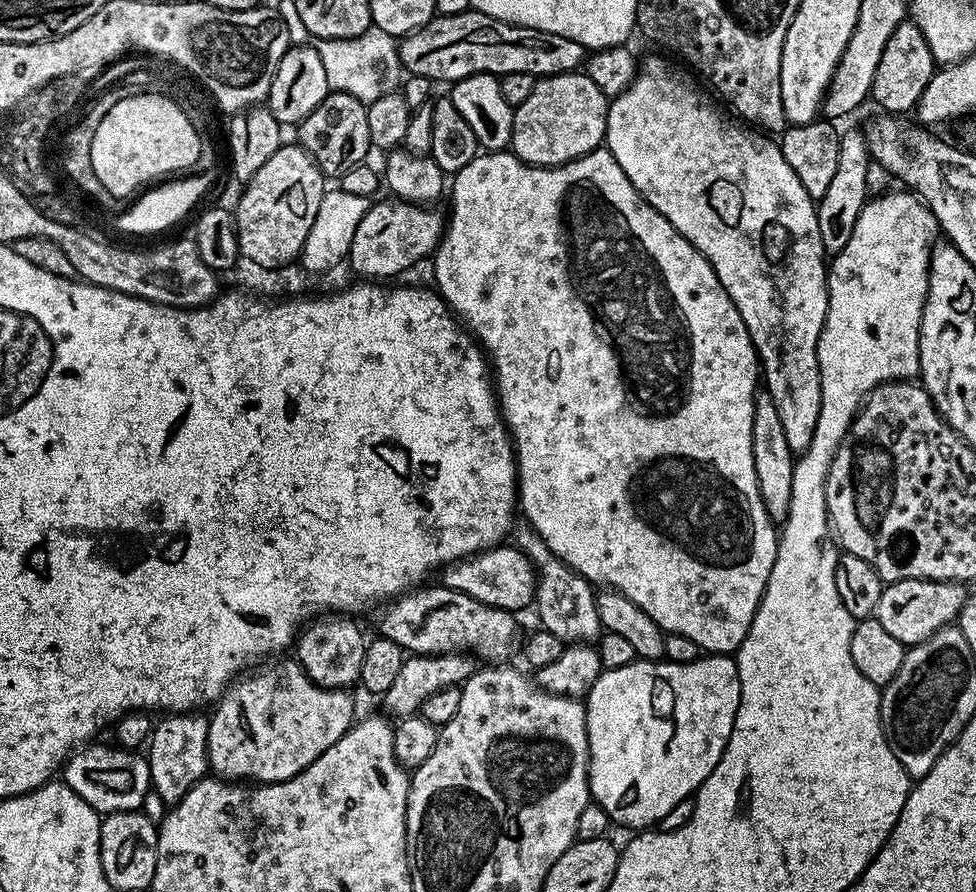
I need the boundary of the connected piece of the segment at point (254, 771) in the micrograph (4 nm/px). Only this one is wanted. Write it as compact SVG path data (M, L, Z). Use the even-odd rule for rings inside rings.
M288 658L252 670L257 672L237 675L215 705L216 713L211 713L208 722L208 767L217 777L260 784L289 780L311 766L352 727L353 693L318 686L295 659L284 659Z

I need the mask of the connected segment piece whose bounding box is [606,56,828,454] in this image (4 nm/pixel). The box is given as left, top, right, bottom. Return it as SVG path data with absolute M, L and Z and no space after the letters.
M648 56L645 60L643 57L636 76L632 79L632 85L621 96L611 97L608 106L606 147L614 154L618 166L622 166L626 178L630 178L630 182L643 196L644 201L654 210L658 210L658 214L662 214L669 220L677 232L681 232L702 255L708 258L718 282L722 282L726 294L730 294L734 306L742 314L742 322L746 322L746 330L750 334L752 345L756 347L758 364L762 369L762 384L770 394L770 398L774 398L774 406L778 409L778 415L786 433L788 451L793 454L805 452L810 446L810 438L814 438L814 426L818 426L818 410L822 406L822 382L816 351L818 338L822 334L824 319L828 313L828 268L822 237L818 235L817 201L812 200L810 194L806 194L802 182L798 182L798 174L790 170L790 162L786 162L779 143L771 135L733 118L723 107L720 109L700 89L701 81L691 71L683 67L675 68L671 64L673 61L668 60L663 60L660 56Z

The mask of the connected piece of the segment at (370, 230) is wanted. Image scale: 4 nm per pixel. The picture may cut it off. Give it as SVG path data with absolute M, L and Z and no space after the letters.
M387 198L371 203L352 237L346 257L348 265L370 282L380 282L407 270L411 264L424 260L435 253L444 235L446 220L443 215L432 212L431 207L407 204L405 200Z

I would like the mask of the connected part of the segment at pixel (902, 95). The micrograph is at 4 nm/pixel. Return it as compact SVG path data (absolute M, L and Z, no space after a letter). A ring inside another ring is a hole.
M915 22L902 23L890 36L890 42L886 42L886 50L882 50L878 70L874 70L871 99L877 100L884 107L881 109L885 113L904 114L900 112L908 111L911 113L917 107L923 91L926 90L937 68L936 59L933 58L920 27Z

